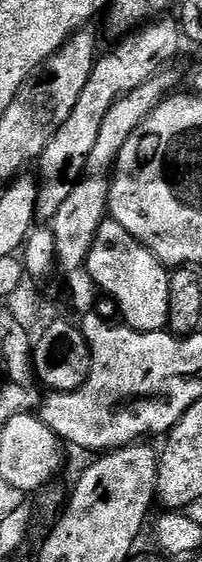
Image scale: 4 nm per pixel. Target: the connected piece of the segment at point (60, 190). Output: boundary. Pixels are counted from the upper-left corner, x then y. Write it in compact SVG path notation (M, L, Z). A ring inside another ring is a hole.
M158 19L153 23L137 30L133 35L127 36L126 41L119 49L103 56L97 62L88 79L84 83L84 91L80 91L80 99L76 107L72 107L72 115L56 131L56 135L44 147L40 158L42 177L38 186L38 207L36 217L39 222L53 222L54 216L68 203L68 195L76 187L76 183L85 175L88 155L92 155L92 147L96 147L96 135L100 135L100 126L104 117L114 106L119 97L130 93L144 82L152 80L167 68L166 64L177 55L184 44L184 34L181 24L177 20Z

